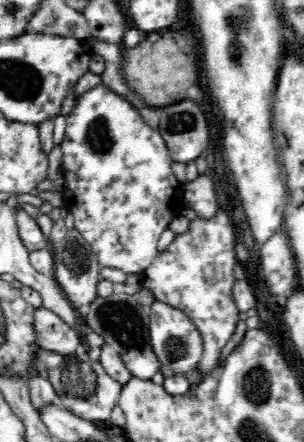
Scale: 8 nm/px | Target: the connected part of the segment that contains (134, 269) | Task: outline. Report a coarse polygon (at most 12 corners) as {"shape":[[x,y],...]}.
{"shape":[[104,84],[66,117],[62,209],[142,275],[182,217],[159,131]]}

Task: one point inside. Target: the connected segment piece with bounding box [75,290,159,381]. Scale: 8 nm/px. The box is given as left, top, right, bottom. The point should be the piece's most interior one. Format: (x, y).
(119, 318)

